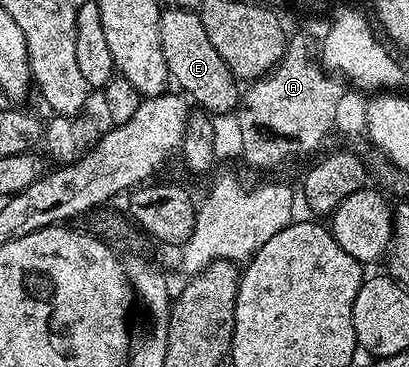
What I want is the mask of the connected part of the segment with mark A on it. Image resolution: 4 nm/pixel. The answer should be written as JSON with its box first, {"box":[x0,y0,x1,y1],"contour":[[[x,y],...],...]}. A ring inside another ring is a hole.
{"box":[237,38,345,167],"contour":[[[292,38],[287,45],[287,52],[281,61],[260,79],[254,80],[251,87],[242,92],[237,108],[239,115],[239,143],[243,146],[243,159],[255,167],[271,167],[290,155],[299,155],[302,151],[311,151],[335,126],[337,103],[345,92],[345,87],[338,83],[334,74],[328,73],[317,62],[316,56],[301,40]]]}

